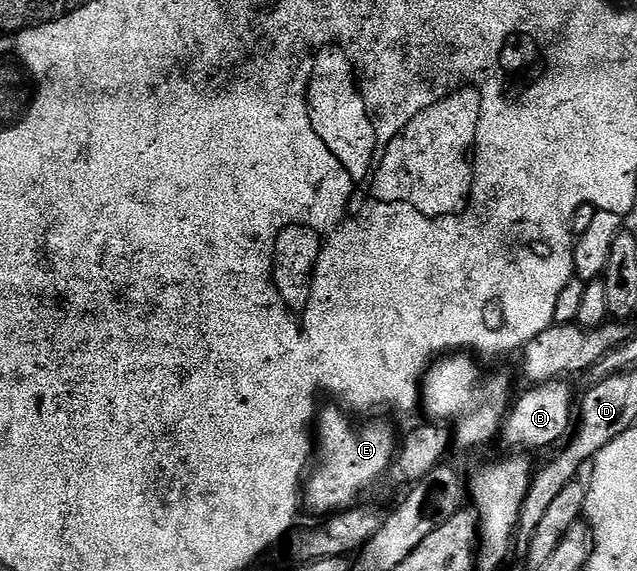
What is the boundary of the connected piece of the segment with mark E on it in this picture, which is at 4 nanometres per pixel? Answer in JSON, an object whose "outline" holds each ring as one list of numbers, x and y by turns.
{"outline":[[333,409,317,415,316,461,304,482,305,509,323,516,351,509,365,490,391,473,396,457,396,438,394,442,393,432,384,423,370,420,367,426,353,426,341,409]]}

